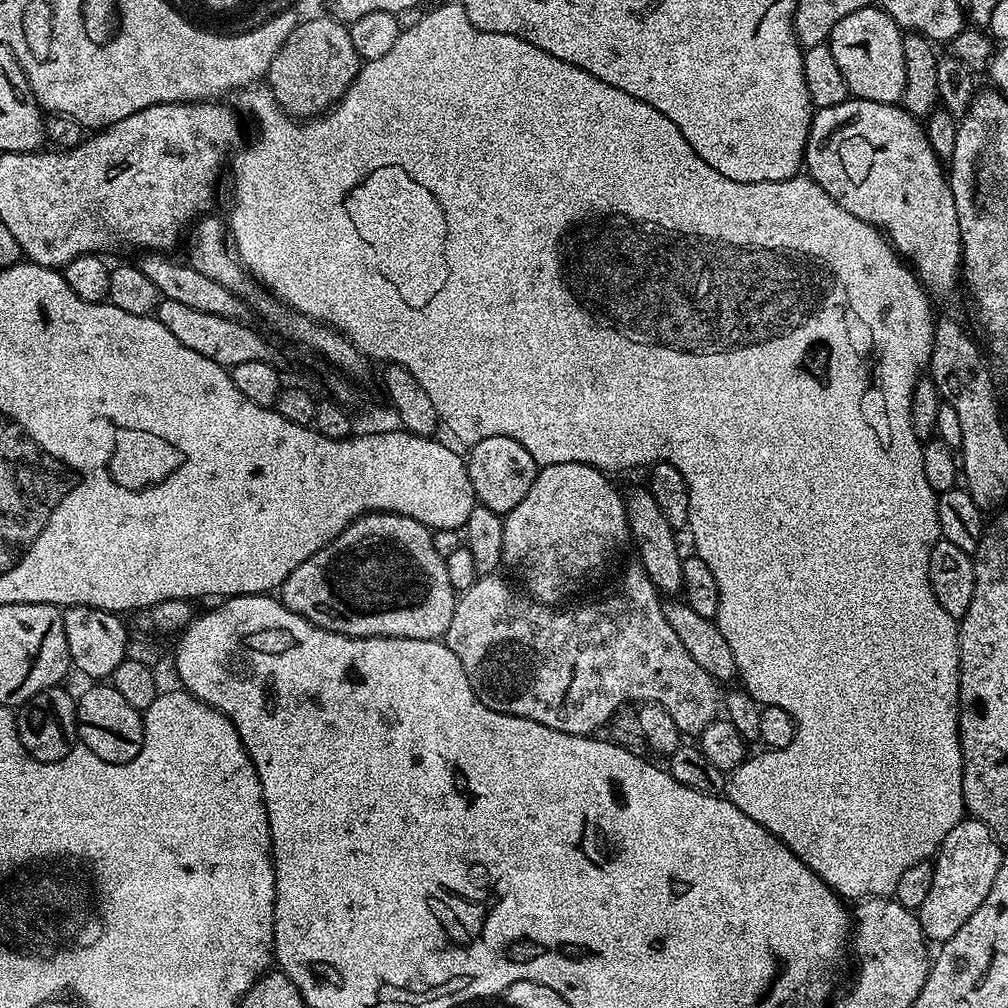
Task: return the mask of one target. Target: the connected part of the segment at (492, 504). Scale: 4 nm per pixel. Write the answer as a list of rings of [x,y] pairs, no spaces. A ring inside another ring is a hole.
[[[495,436],[482,438],[482,442],[471,445],[469,452],[472,453],[466,456],[468,477],[479,503],[495,512],[507,514],[518,506],[518,502],[522,502],[522,498],[526,498],[526,494],[530,494],[538,466],[534,458],[530,458],[530,450],[526,450],[526,446],[514,442],[514,438]]]

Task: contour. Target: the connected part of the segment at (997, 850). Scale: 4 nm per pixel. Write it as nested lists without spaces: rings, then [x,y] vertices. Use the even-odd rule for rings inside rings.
[[[965,818],[946,834],[934,857],[934,883],[930,885],[930,894],[918,910],[920,925],[929,941],[943,942],[954,938],[962,926],[982,906],[994,878],[998,878],[998,866],[1006,855],[1005,849],[996,841],[996,835],[980,820]]]

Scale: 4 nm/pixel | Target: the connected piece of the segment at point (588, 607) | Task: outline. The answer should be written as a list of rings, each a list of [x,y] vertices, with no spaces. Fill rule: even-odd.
[[[632,562],[632,565],[625,570],[624,577],[620,580],[620,589],[609,600],[596,600],[593,604],[580,604],[577,608],[564,608],[568,606],[541,604],[540,601],[532,599],[531,595],[523,595],[519,596],[500,577],[500,574],[493,574],[476,579],[474,586],[470,586],[470,590],[459,593],[454,606],[454,618],[450,618],[446,643],[450,650],[454,650],[458,662],[462,662],[462,670],[466,670],[466,678],[474,690],[474,694],[482,702],[482,706],[490,706],[490,710],[502,714],[542,722],[542,726],[550,726],[550,730],[558,730],[571,736],[587,736],[595,733],[597,731],[595,728],[600,728],[603,724],[604,728],[628,704],[628,699],[646,704],[661,704],[666,710],[666,714],[670,714],[670,718],[674,718],[674,726],[678,726],[678,730],[688,738],[699,737],[700,732],[706,730],[706,726],[710,726],[712,720],[717,719],[718,709],[722,704],[721,693],[719,691],[716,693],[718,682],[714,678],[710,678],[710,674],[706,674],[706,670],[702,670],[702,666],[698,666],[698,662],[694,662],[694,658],[690,658],[686,646],[682,646],[678,634],[674,634],[670,622],[666,622],[661,593],[657,592],[656,587],[652,585],[646,570],[639,562]]]

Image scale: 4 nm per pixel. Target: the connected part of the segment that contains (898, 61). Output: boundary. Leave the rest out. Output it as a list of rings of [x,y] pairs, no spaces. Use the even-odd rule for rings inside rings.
[[[873,6],[846,14],[832,27],[830,47],[849,93],[855,99],[900,104],[906,86],[906,62],[902,58],[902,29],[894,23],[883,7]]]

